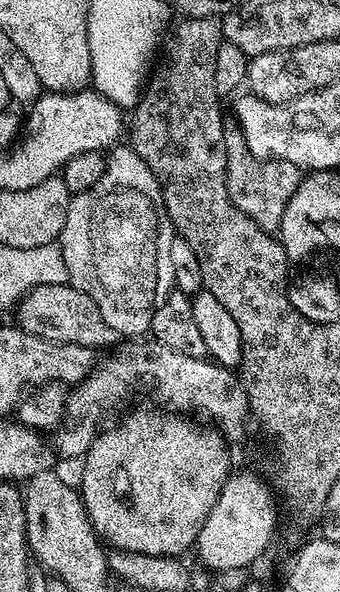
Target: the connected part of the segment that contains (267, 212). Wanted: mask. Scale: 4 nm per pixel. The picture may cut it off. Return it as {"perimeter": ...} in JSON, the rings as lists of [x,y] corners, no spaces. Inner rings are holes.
{"perimeter":[[[231,125],[223,127],[224,186],[228,189],[228,198],[251,222],[269,232],[279,231],[284,205],[300,186],[301,167],[289,162],[256,158],[254,152],[250,152],[239,125]]]}

